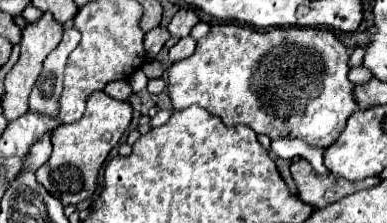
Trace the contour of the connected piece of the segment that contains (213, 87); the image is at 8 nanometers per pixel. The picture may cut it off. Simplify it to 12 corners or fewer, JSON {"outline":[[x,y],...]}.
{"outline":[[216,24],[168,68],[192,104],[326,150],[358,110],[328,28]]}

